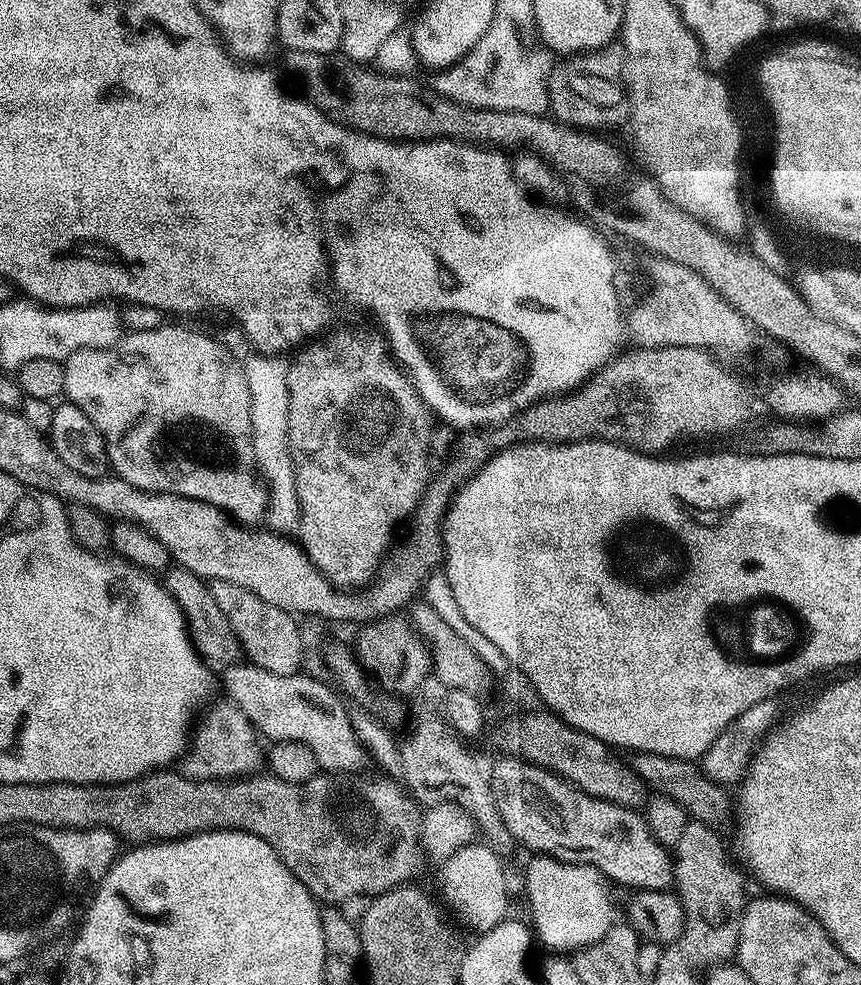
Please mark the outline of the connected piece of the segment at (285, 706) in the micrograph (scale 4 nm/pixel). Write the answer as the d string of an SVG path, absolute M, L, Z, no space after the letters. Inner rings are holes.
M251 662L231 664L223 669L221 676L225 697L242 710L242 714L252 722L259 735L263 737L265 735L273 743L302 742L313 751L321 769L330 774L354 774L365 767L364 760L367 761L367 751L351 724L345 701L330 686L329 689L324 683L306 675L306 672L294 675L273 674L270 670L263 670Z

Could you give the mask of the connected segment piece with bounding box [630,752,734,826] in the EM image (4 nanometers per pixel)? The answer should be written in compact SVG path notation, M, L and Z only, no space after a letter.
M638 752L631 757L630 763L653 793L674 798L674 802L678 802L687 810L691 819L700 820L703 824L720 826L727 816L729 819L733 815L734 800L729 789L723 784L716 784L710 778L706 778L693 761Z

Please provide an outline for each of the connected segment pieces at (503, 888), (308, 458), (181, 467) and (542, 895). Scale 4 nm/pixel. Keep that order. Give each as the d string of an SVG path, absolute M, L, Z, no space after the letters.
M473 842L451 853L444 864L444 877L440 884L444 887L443 903L452 907L452 912L464 924L473 928L473 933L483 934L498 926L509 915L508 880L504 868L487 843Z
M337 330L329 331L327 334L321 335L319 338L313 339L311 342L305 343L303 347L295 353L296 357L291 357L288 366L288 451L292 453L292 464L294 466L294 474L296 475L296 493L298 494L298 502L300 503L300 525L298 529L298 543L304 549L304 553L314 562L314 566L324 577L326 577L336 588L341 590L363 590L376 579L390 549L393 547L392 535L396 532L396 527L400 523L407 521L409 517L415 513L416 505L420 503L420 499L430 483L430 475L428 476L428 443L432 440L432 423L434 417L432 411L428 408L428 403L421 398L416 389L416 385L408 378L407 372L392 359L392 353L379 340L360 340L356 336L343 336Z
M164 322L159 328L142 330L141 332L129 331L120 343L109 348L87 348L70 354L67 360L63 361L65 370L63 395L66 397L67 403L82 410L82 413L86 414L97 430L101 432L105 446L108 448L111 471L121 480L130 482L130 486L138 486L147 492L165 492L182 498L201 500L210 506L221 508L241 526L259 525L265 519L268 511L270 489L258 475L256 455L252 449L252 395L250 394L250 386L246 382L244 365L239 359L236 361L228 353L227 346L219 344L214 337L207 336L206 333L199 332L196 328L187 328L184 325L187 323L172 323L176 324Z
M552 856L531 857L524 888L528 891L528 908L532 911L534 936L552 954L575 954L581 948L591 948L614 927L612 920L613 885L594 866L567 864Z

